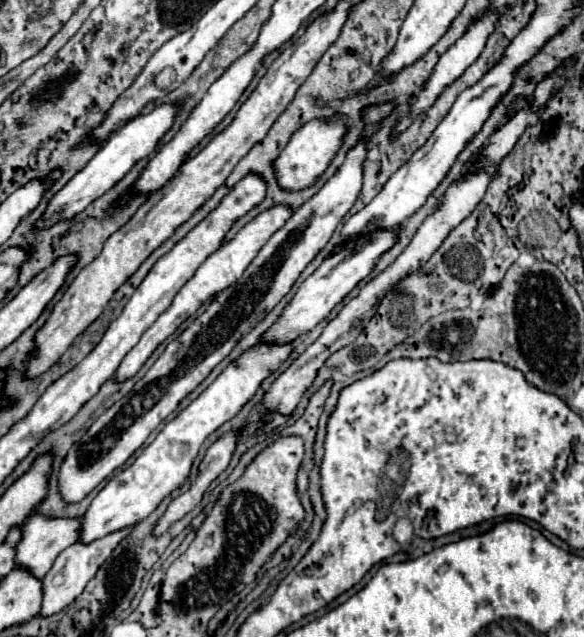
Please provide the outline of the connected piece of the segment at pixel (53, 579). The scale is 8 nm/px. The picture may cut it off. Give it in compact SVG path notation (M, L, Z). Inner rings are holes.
M131 528L117 530L105 538L99 538L97 542L91 542L89 546L81 546L81 542L75 542L73 546L63 550L57 556L57 560L53 562L51 570L43 578L43 604L41 604L39 614L41 616L53 616L53 614L61 612L65 606L69 606L83 592L89 578L93 578L93 574L99 570L101 562L105 562L105 558L109 558L109 554L117 546L117 542L121 542L121 538L125 538L125 534L129 534L129 530Z

